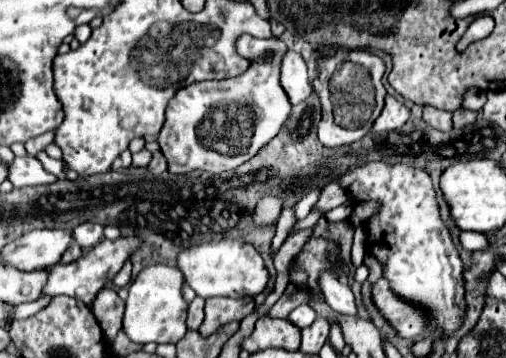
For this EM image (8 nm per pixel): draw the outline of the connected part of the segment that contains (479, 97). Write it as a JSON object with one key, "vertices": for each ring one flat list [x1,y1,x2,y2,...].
{"vertices":[[475,88,467,90,465,100,463,100,463,106,465,106,465,108,479,112,479,110,483,108,483,104,485,104,485,92,479,92,479,90,475,90]]}

